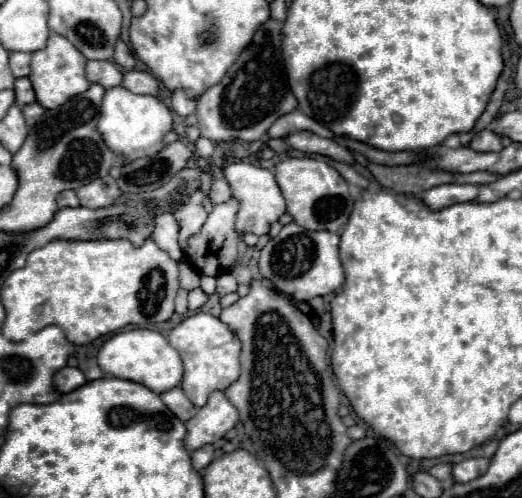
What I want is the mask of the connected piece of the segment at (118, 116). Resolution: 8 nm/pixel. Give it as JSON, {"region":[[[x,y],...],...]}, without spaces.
{"region":[[[116,86],[106,90],[104,94],[96,130],[100,132],[108,148],[112,148],[114,154],[124,156],[128,162],[132,162],[144,156],[156,156],[156,152],[160,152],[166,146],[164,134],[170,132],[172,126],[174,126],[172,112],[160,98],[134,94],[124,86]]]}

